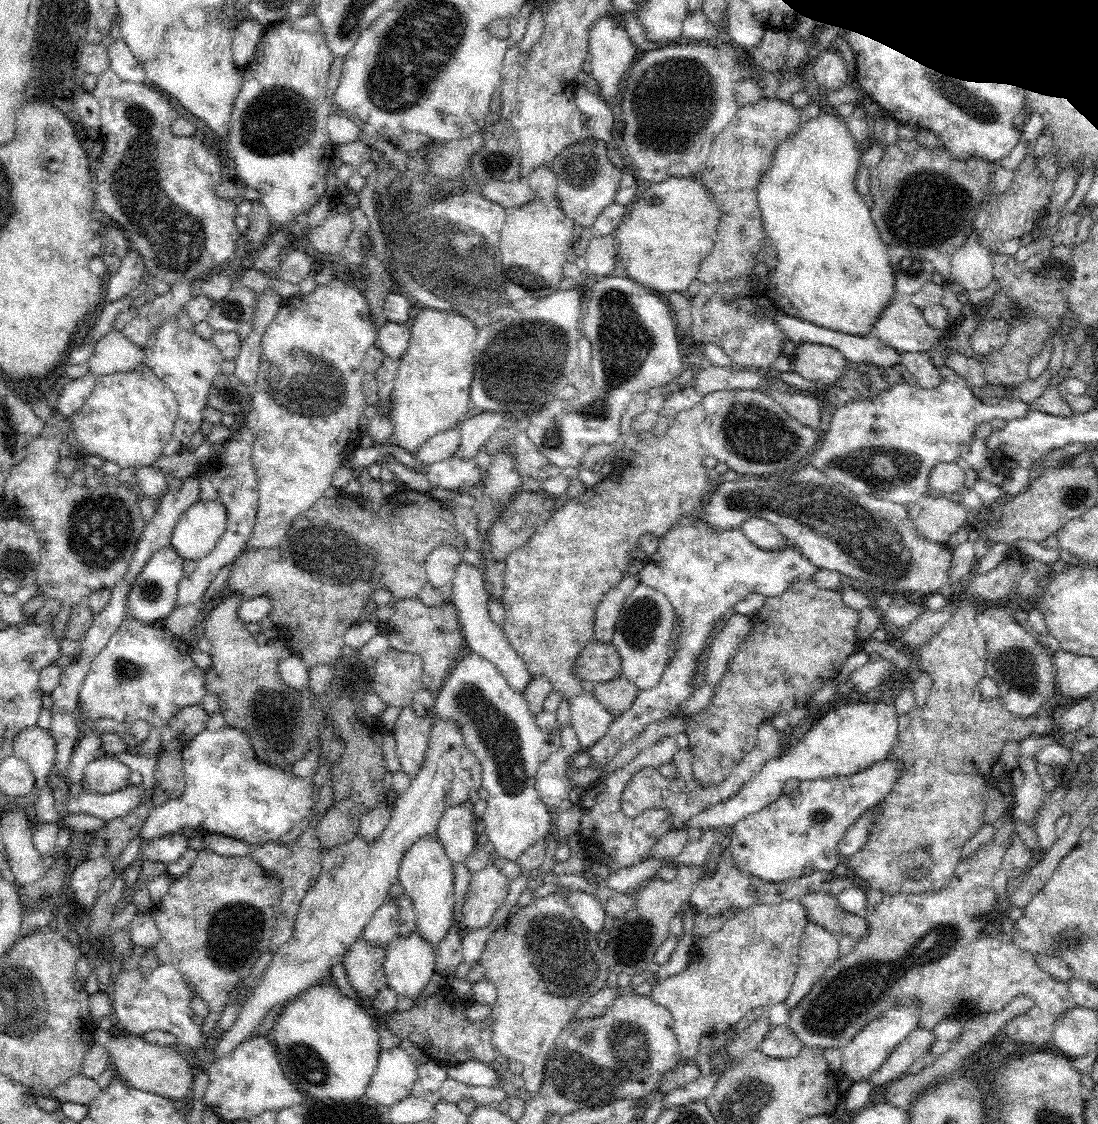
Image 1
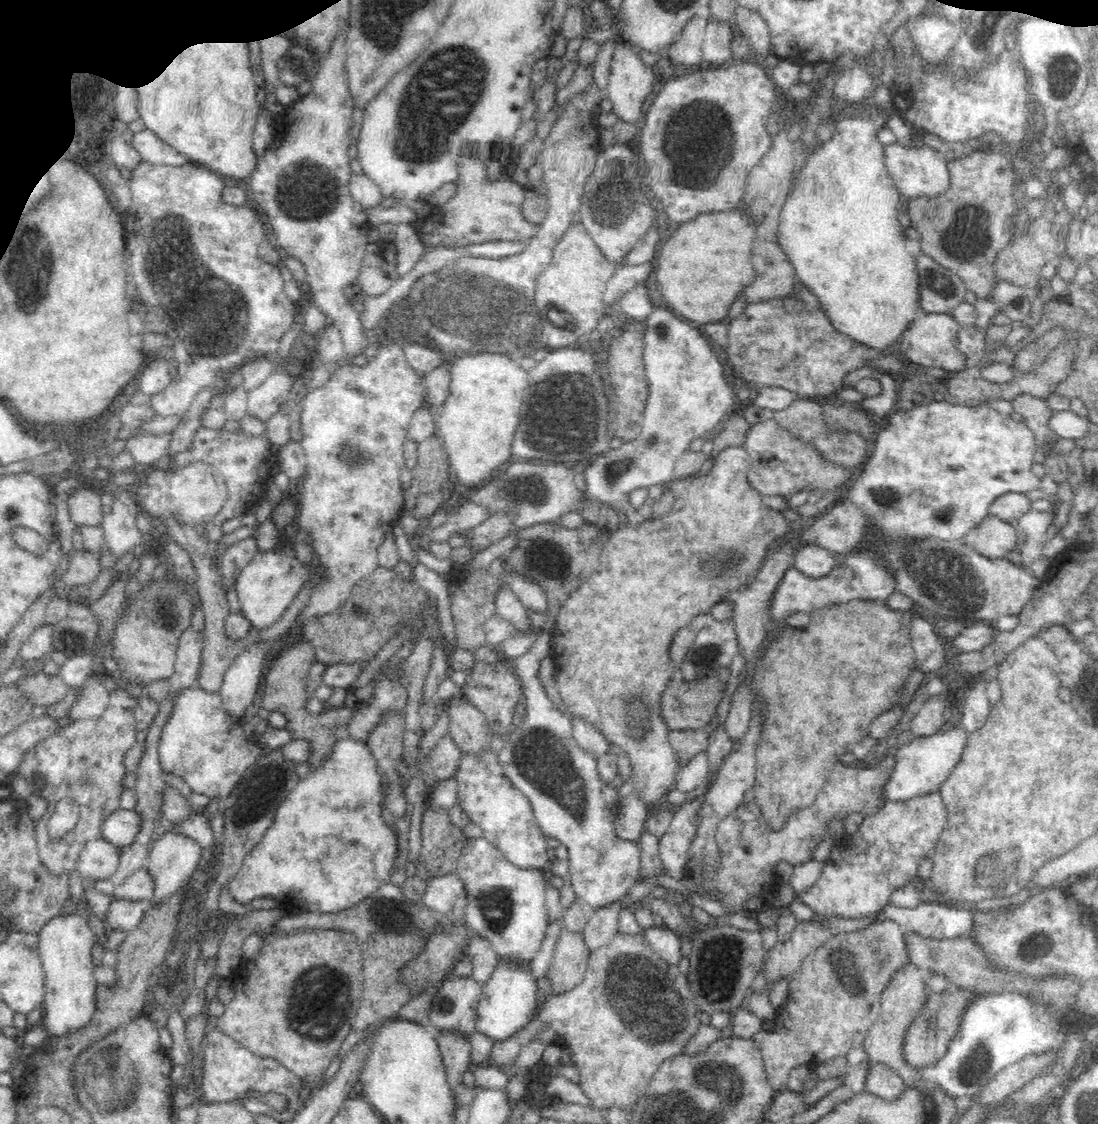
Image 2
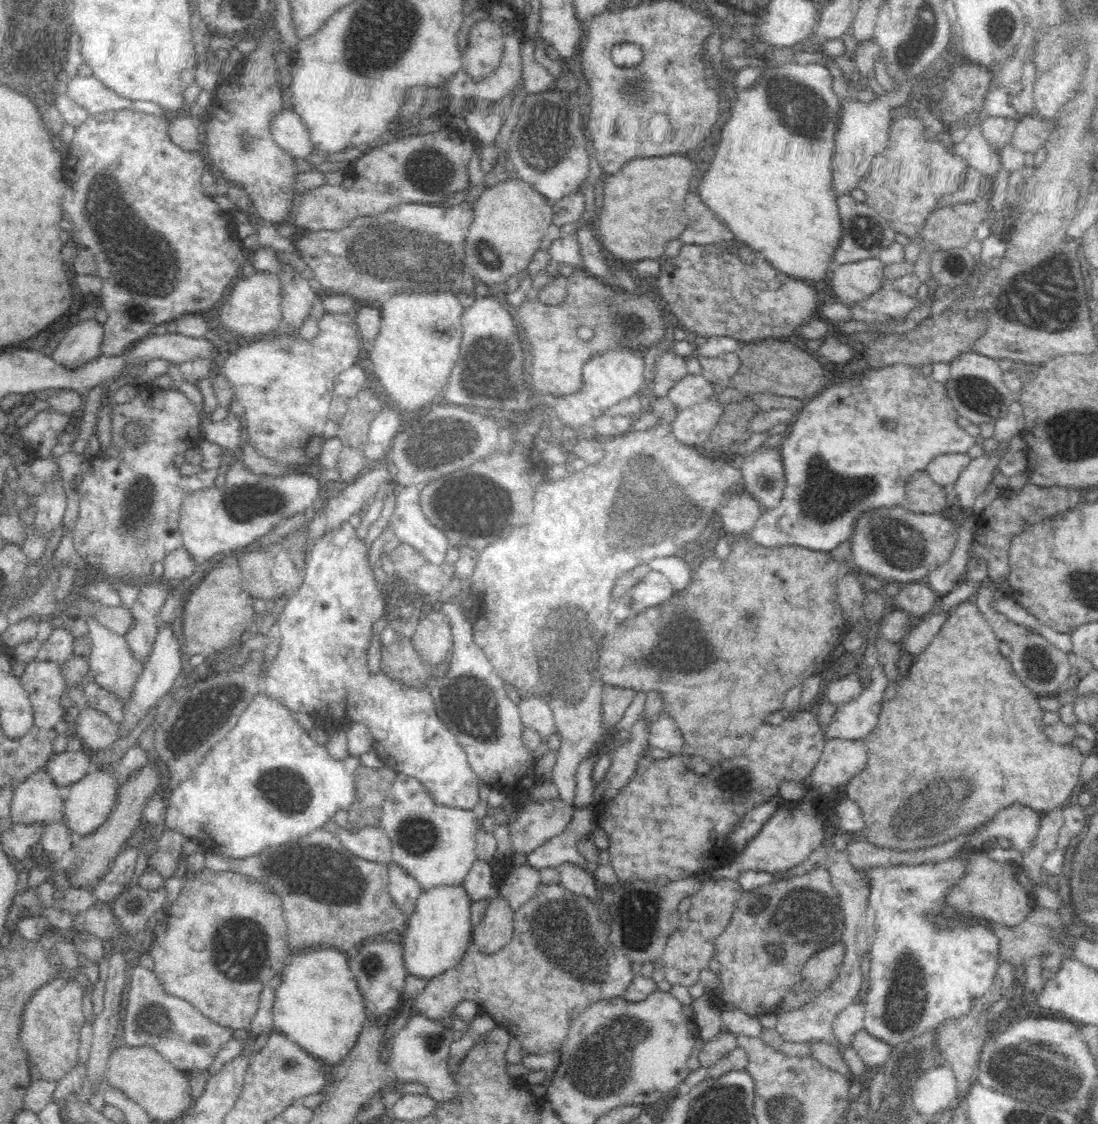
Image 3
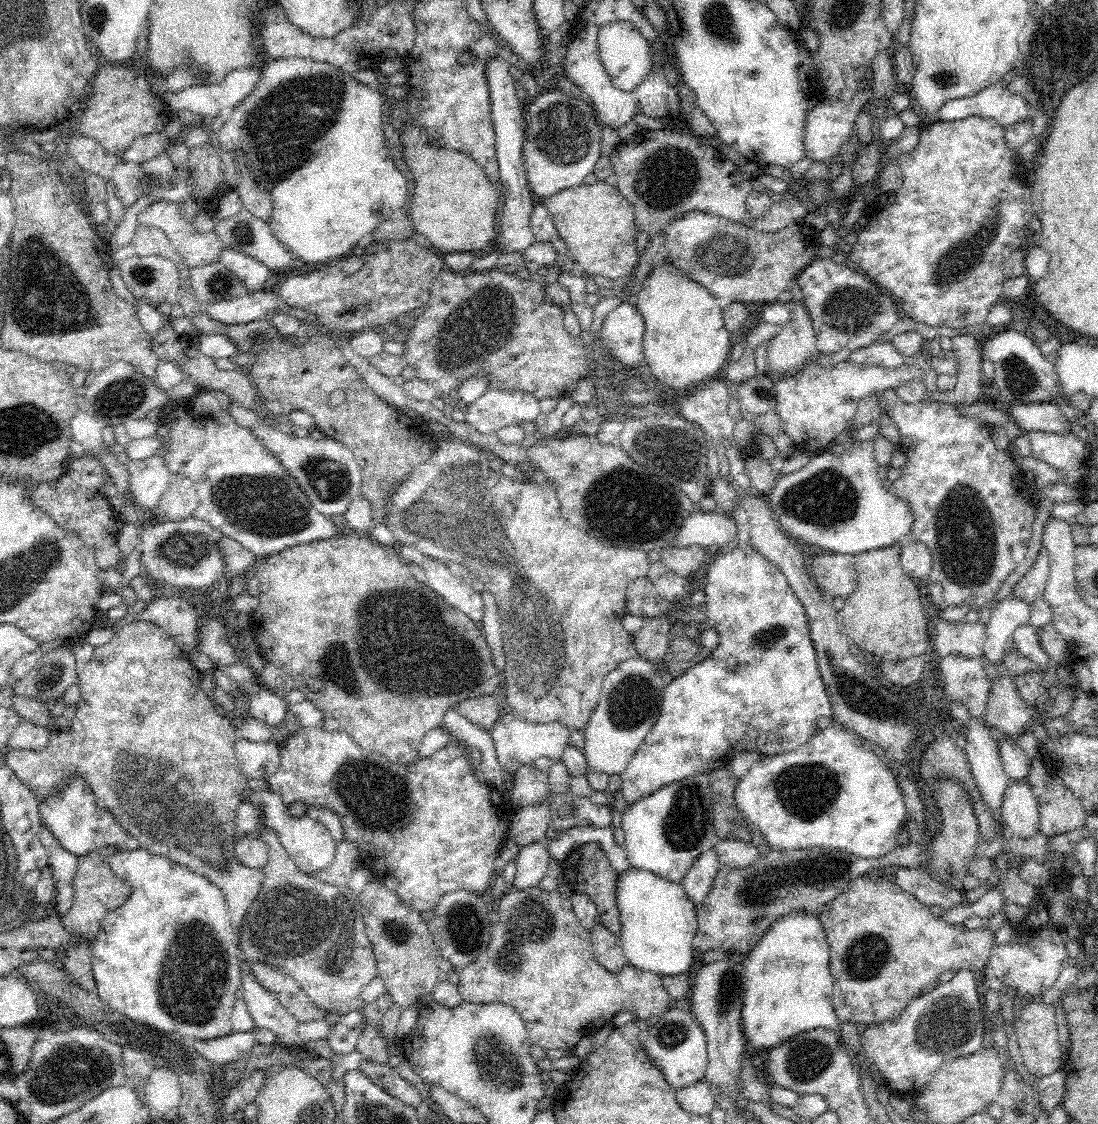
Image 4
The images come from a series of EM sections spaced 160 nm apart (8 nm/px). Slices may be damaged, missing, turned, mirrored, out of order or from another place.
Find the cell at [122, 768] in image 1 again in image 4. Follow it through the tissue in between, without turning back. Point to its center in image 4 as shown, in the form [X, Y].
[1021, 811]

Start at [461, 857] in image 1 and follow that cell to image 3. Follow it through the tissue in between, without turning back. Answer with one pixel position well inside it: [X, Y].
[325, 627]

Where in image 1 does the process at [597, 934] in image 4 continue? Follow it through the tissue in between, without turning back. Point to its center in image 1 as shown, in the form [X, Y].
[487, 889]

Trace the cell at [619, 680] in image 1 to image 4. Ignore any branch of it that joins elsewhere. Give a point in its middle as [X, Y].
[483, 711]

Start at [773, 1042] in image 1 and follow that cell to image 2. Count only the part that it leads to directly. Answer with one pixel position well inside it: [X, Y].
[881, 1081]

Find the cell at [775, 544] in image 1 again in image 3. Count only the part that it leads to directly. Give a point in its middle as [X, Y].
[738, 518]

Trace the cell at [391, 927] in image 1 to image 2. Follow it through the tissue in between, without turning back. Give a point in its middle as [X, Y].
[452, 1007]

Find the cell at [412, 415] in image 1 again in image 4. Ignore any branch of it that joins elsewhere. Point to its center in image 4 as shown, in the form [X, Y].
[687, 336]

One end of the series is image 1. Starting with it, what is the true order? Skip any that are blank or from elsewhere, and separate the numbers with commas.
1, 2, 3, 4

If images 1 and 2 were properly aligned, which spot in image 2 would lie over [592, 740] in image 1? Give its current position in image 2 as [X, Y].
[666, 779]

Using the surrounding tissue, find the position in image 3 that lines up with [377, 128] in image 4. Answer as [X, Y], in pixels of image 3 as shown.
[720, 128]

